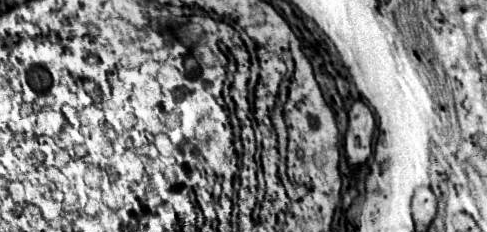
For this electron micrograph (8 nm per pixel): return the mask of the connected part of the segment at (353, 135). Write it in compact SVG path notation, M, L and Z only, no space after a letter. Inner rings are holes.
M355 101L349 109L349 127L345 133L347 159L353 165L367 161L371 155L371 141L375 131L375 119L363 101Z

